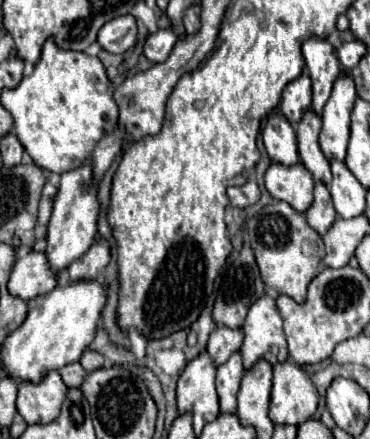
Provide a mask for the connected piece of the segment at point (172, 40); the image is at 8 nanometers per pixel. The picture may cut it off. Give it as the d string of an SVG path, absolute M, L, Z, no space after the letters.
M170 28L158 30L156 34L150 34L148 36L146 46L144 46L144 56L150 62L154 62L154 64L164 62L168 58L170 50L174 48L174 44L176 44L176 36L174 36L174 32Z

